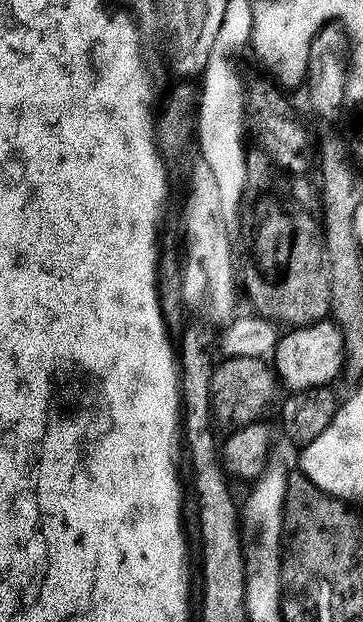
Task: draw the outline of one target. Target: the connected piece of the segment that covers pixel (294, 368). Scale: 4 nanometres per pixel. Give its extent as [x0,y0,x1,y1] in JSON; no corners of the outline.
[272,319,345,391]

